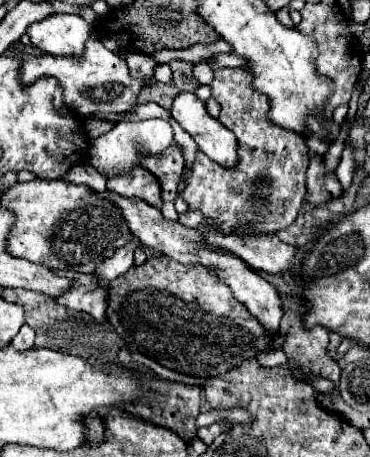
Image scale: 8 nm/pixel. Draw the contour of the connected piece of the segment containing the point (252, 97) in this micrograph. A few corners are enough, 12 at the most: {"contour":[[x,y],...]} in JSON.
{"contour":[[247,69],[211,97],[239,165],[197,151],[181,197],[231,233],[291,225],[307,195],[305,135],[271,123]]}

